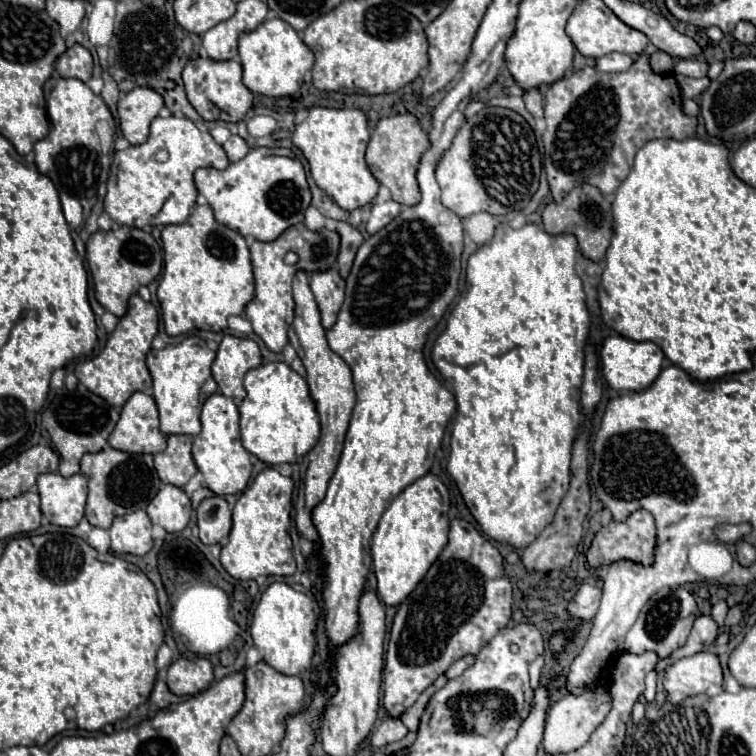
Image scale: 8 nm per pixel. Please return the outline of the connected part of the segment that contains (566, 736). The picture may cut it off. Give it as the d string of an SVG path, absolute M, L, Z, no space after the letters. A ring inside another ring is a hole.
M585 691L579 697L573 697L569 693L565 693L565 697L559 699L555 705L551 705L551 709L547 713L545 737L543 737L545 751L551 753L551 755L557 755L557 753L569 753L569 751L575 751L575 749L583 747L587 743L587 739L591 737L591 733L595 731L595 727L599 723L603 723L603 719L607 717L609 711L611 711L609 691L603 691L603 693Z

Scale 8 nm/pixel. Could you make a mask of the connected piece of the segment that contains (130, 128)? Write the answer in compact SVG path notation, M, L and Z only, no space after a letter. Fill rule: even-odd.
M135 87L123 99L119 99L119 123L125 139L131 145L147 141L149 125L163 109L163 97L149 87Z

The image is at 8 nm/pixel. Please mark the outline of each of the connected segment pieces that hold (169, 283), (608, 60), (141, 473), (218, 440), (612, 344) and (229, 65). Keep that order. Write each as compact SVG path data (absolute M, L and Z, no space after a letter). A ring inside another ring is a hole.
M209 205L195 207L185 223L167 225L161 233L165 249L165 273L157 297L169 336L187 334L193 329L225 331L231 315L243 315L255 297L249 247L245 237L221 225Z
M609 53L601 59L597 59L597 69L599 71L627 71L627 67L631 67L631 63L633 63L631 55Z
M105 447L99 453L87 453L81 459L83 475L89 479L89 497L85 519L101 529L109 529L115 517L145 509L147 503L159 493L161 481L153 467L153 455L131 455Z
M213 393L201 409L201 433L193 439L193 459L215 495L241 495L251 479L251 455L241 445L239 409L233 399Z
M615 335L615 337L605 339L605 343L603 343L601 365L603 365L603 375L611 389L615 389L615 391L643 391L643 387L651 387L651 383L659 377L659 371L663 365L663 351L651 341L637 343L637 341Z
M191 59L183 69L185 91L189 103L205 121L243 121L247 111L253 107L253 93L243 85L241 63L235 59L213 61L213 59Z

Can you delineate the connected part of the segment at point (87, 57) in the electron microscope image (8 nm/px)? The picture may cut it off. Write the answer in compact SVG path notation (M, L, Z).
M75 43L57 59L55 69L61 77L75 77L75 79L87 83L93 75L93 57L85 47Z

